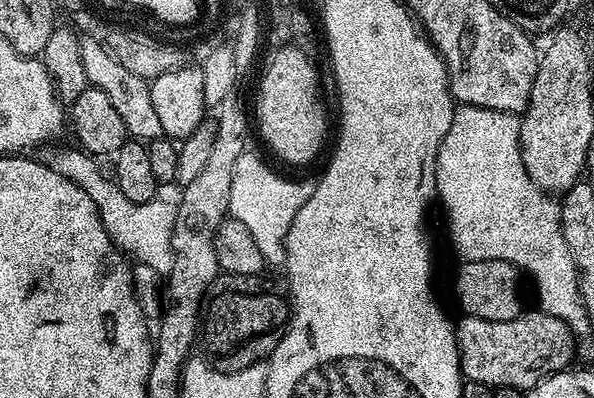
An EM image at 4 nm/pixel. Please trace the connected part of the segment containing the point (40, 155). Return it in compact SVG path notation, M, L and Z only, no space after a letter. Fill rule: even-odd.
M46 142L29 150L28 155L42 166L49 167L56 174L64 175L76 183L92 199L102 226L122 252L139 264L150 266L159 273L168 273L174 262L171 241L175 217L178 214L177 204L173 200L164 201L162 197L154 198L148 203L134 203L132 199L125 197L124 191L109 174L102 173L98 167L99 162L91 154L78 147L66 149L60 146L58 143Z

